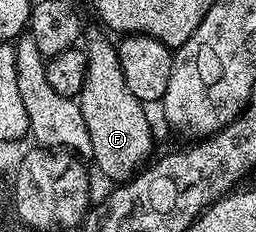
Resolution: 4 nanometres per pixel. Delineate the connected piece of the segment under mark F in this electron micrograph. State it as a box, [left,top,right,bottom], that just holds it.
[78,31,152,183]

